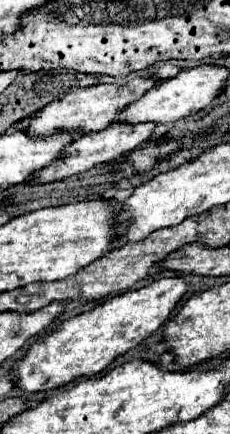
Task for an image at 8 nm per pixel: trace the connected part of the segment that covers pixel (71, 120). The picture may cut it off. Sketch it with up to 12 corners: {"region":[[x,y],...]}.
{"region":[[157,81],[75,89],[31,117],[25,133],[103,131]]}

